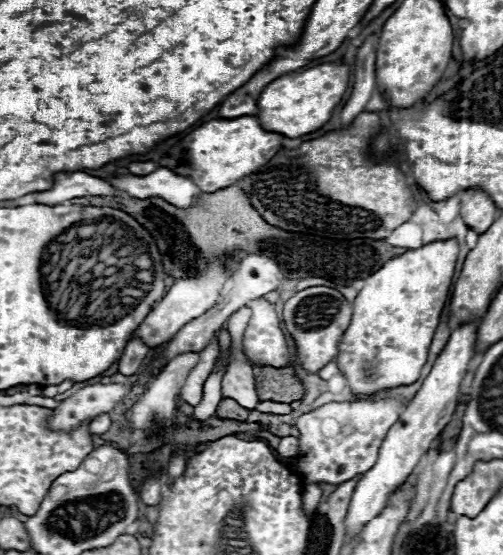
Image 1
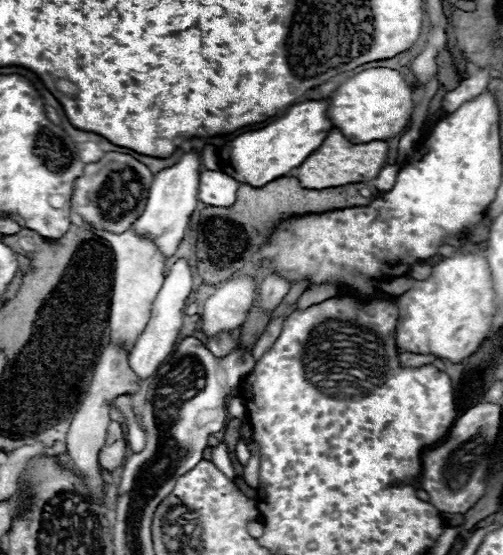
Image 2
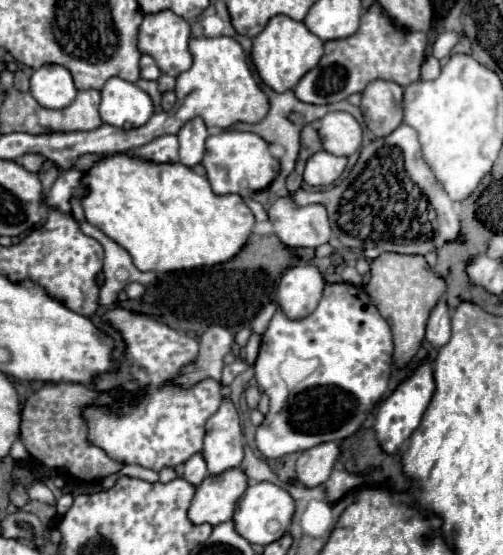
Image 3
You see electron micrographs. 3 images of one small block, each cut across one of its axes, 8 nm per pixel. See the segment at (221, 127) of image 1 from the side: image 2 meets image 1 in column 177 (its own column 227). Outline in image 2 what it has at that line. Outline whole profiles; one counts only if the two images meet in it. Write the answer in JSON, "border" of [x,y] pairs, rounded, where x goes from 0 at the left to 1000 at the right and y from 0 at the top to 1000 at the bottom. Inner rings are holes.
{"border":[[[656,177],[584,187],[569,209],[537,220],[529,231],[469,245],[461,256],[433,270],[437,306],[461,314],[461,321],[469,321],[477,332],[497,332],[509,339],[557,317],[569,317],[581,303],[596,299],[596,292],[604,292],[604,285],[620,277],[620,270],[632,270],[664,231],[660,216],[652,213],[652,187]]]}

